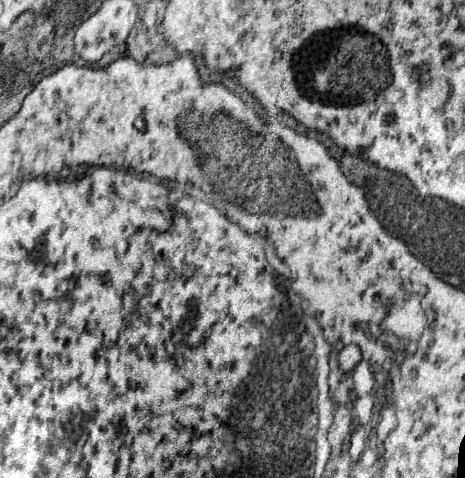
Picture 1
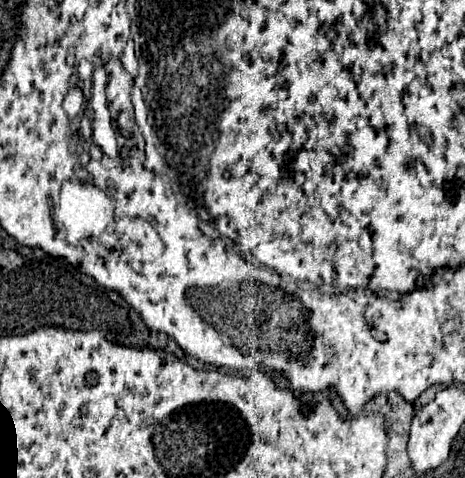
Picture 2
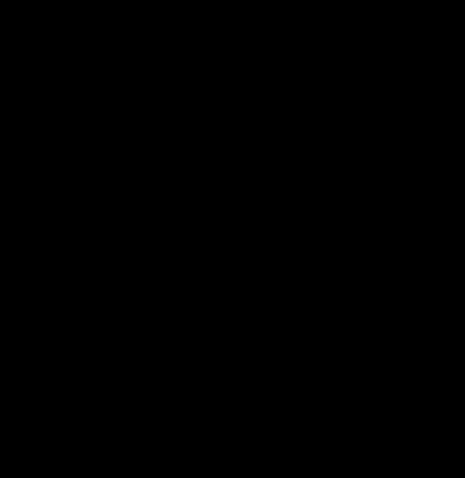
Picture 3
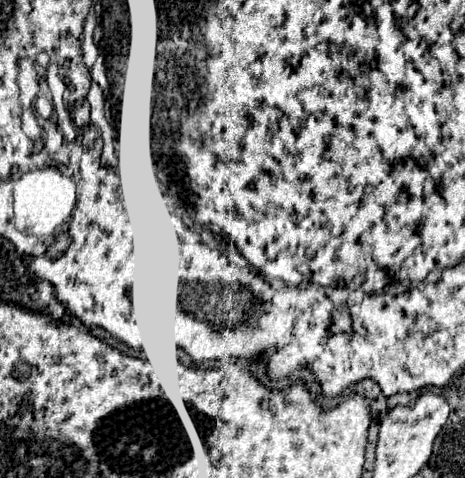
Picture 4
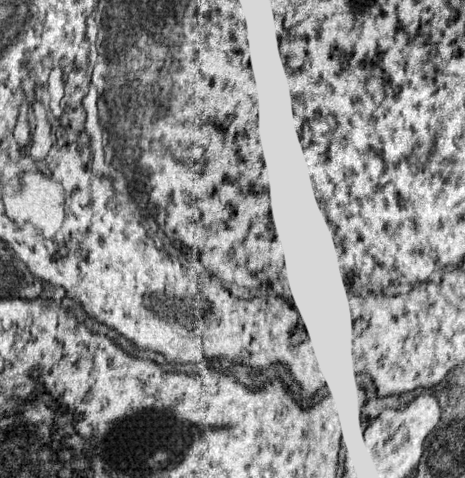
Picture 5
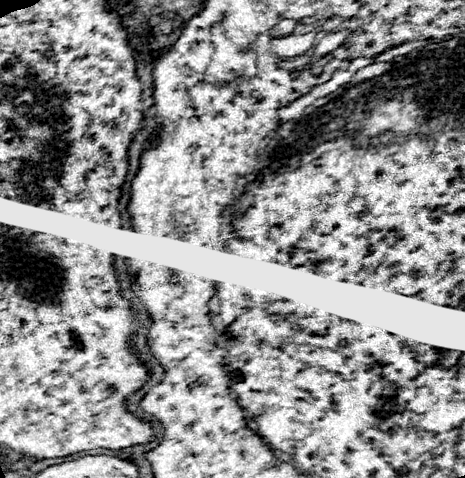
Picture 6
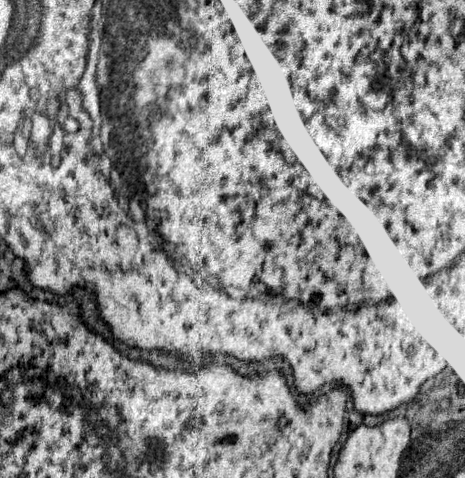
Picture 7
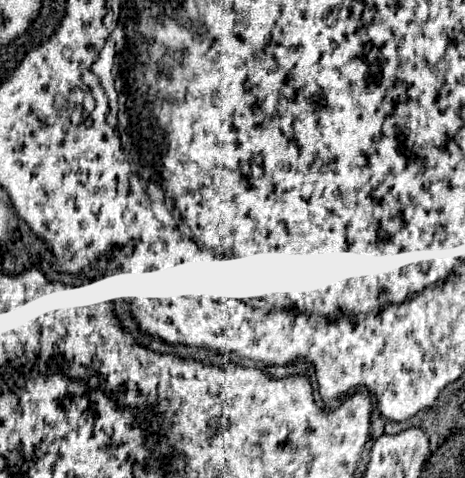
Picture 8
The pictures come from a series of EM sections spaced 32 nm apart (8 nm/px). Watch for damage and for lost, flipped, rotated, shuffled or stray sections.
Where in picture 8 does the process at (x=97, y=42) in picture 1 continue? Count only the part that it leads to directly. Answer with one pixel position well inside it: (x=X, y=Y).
(x=394, y=467)

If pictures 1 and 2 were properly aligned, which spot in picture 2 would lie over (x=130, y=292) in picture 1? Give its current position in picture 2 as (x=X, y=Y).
(x=355, y=171)

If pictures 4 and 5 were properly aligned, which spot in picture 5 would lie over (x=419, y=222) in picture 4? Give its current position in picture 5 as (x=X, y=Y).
(x=416, y=220)

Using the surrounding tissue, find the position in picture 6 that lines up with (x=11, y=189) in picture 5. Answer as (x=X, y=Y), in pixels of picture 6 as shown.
(x=235, y=31)

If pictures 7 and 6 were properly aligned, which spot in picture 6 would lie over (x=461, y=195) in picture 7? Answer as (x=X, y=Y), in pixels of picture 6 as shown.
(x=364, y=456)

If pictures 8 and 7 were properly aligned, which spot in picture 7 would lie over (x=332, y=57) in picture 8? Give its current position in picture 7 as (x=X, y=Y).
(x=337, y=58)

